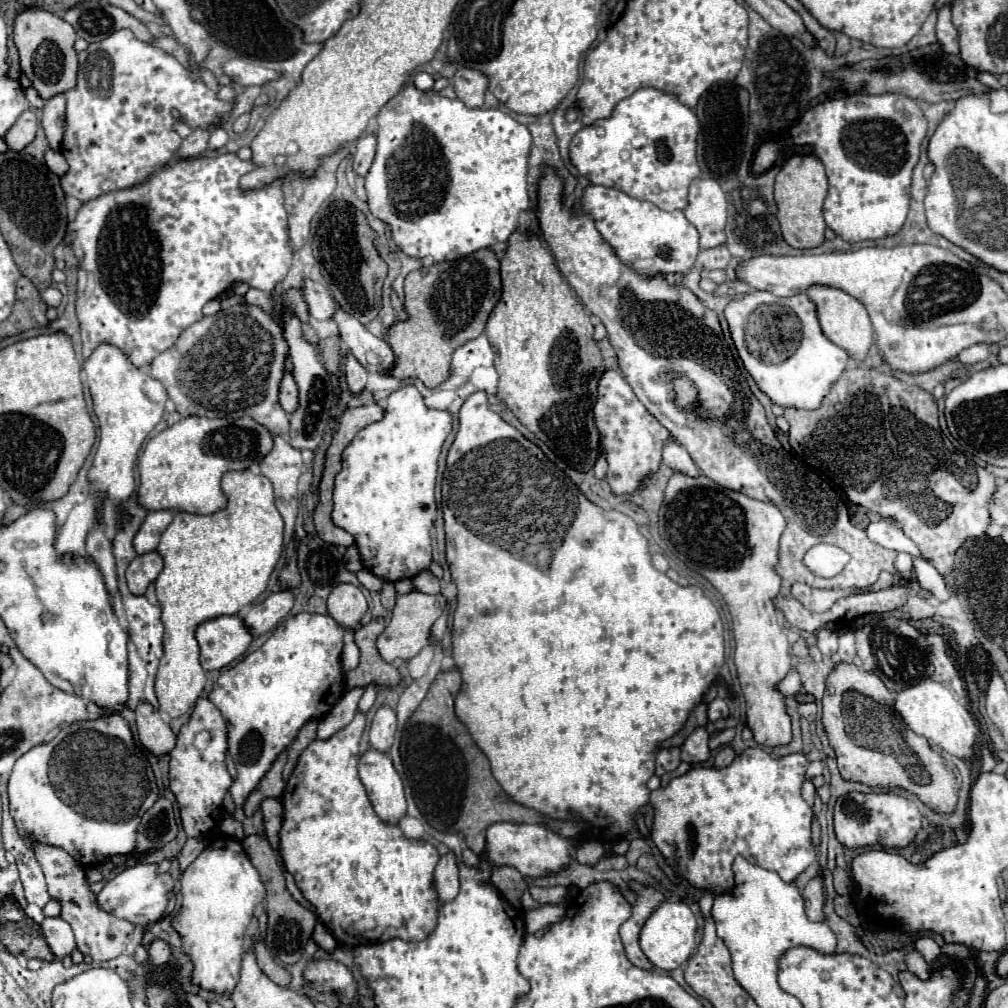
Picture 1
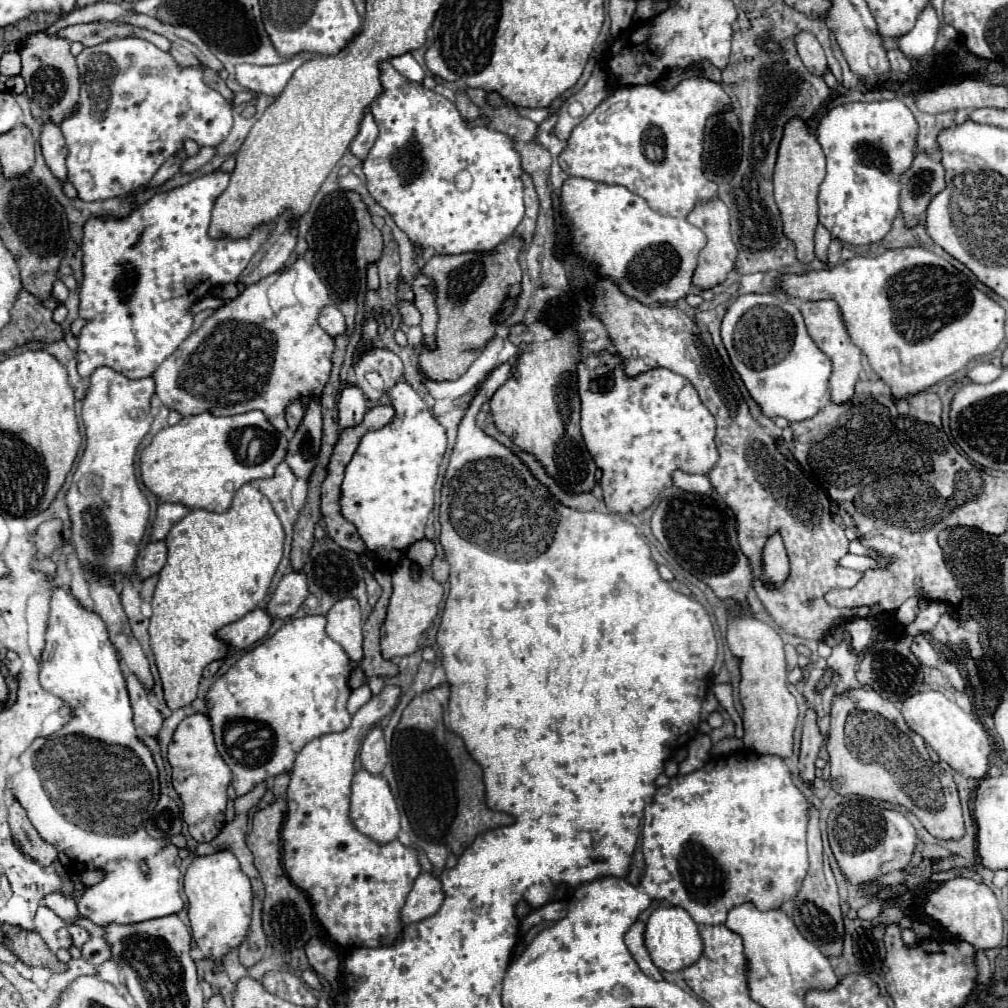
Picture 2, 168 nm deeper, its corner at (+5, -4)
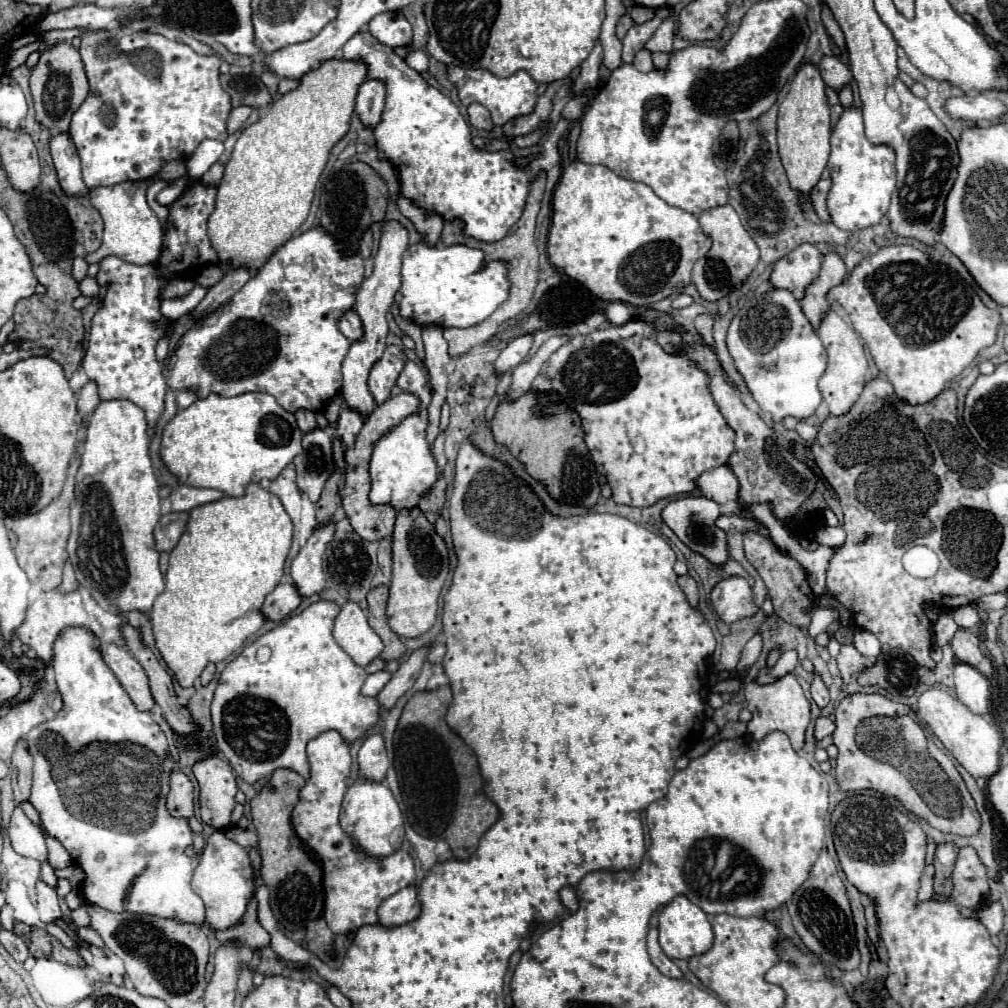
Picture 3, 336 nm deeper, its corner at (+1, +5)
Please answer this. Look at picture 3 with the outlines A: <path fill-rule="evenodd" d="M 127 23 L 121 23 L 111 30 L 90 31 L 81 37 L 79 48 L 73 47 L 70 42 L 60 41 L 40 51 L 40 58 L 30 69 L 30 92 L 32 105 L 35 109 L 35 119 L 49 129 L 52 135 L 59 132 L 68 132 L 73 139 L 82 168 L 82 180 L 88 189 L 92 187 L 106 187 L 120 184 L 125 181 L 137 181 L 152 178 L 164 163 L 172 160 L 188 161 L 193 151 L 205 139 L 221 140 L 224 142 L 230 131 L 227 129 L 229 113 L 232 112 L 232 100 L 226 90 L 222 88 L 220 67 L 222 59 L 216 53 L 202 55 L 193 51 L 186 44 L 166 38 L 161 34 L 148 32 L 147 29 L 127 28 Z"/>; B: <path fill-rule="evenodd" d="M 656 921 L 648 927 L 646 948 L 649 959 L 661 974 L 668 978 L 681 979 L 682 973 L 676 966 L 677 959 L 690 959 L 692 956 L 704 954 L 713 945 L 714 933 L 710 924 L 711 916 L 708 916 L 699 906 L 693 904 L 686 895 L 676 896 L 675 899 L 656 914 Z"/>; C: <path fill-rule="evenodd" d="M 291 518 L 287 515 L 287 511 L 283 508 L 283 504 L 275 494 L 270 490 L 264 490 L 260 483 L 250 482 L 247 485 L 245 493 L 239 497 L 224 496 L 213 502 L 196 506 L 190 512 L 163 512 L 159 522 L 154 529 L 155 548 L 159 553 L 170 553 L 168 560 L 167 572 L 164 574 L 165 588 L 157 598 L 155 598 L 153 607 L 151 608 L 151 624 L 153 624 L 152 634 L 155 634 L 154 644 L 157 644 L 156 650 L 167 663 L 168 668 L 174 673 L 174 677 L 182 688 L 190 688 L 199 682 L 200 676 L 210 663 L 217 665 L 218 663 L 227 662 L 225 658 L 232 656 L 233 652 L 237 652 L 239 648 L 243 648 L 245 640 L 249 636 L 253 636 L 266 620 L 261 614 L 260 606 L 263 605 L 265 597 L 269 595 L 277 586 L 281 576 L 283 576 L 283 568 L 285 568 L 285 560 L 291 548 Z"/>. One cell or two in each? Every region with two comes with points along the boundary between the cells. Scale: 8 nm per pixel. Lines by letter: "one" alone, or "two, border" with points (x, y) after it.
A: two, border (78, 48), (89, 88), (86, 98), (70, 118), (68, 131)
B: two, border (656, 923), (658, 944), (662, 951), (674, 961)
C: two, border (188, 512), (185, 527), (170, 553)

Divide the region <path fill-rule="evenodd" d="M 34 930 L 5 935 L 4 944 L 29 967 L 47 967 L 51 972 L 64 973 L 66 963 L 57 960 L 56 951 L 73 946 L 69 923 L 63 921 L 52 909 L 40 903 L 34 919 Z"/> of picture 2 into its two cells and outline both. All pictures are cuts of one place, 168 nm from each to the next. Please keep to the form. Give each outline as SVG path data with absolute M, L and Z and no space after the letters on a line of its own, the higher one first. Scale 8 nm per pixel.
M40 903L35 914L34 925L37 934L43 938L51 951L59 949L70 949L73 946L71 935L69 935L69 923L63 921L52 909Z
M22 930L18 934L5 935L4 944L16 957L29 967L47 967L51 972L64 973L66 963L57 960L56 952L34 930Z

